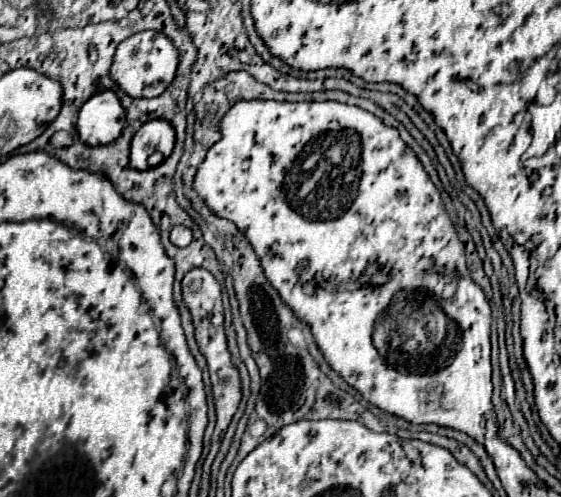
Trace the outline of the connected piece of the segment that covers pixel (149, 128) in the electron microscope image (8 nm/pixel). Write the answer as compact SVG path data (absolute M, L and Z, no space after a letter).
M150 120L140 126L132 138L130 166L136 170L148 170L148 158L154 152L162 152L168 158L174 150L174 128L166 120Z

